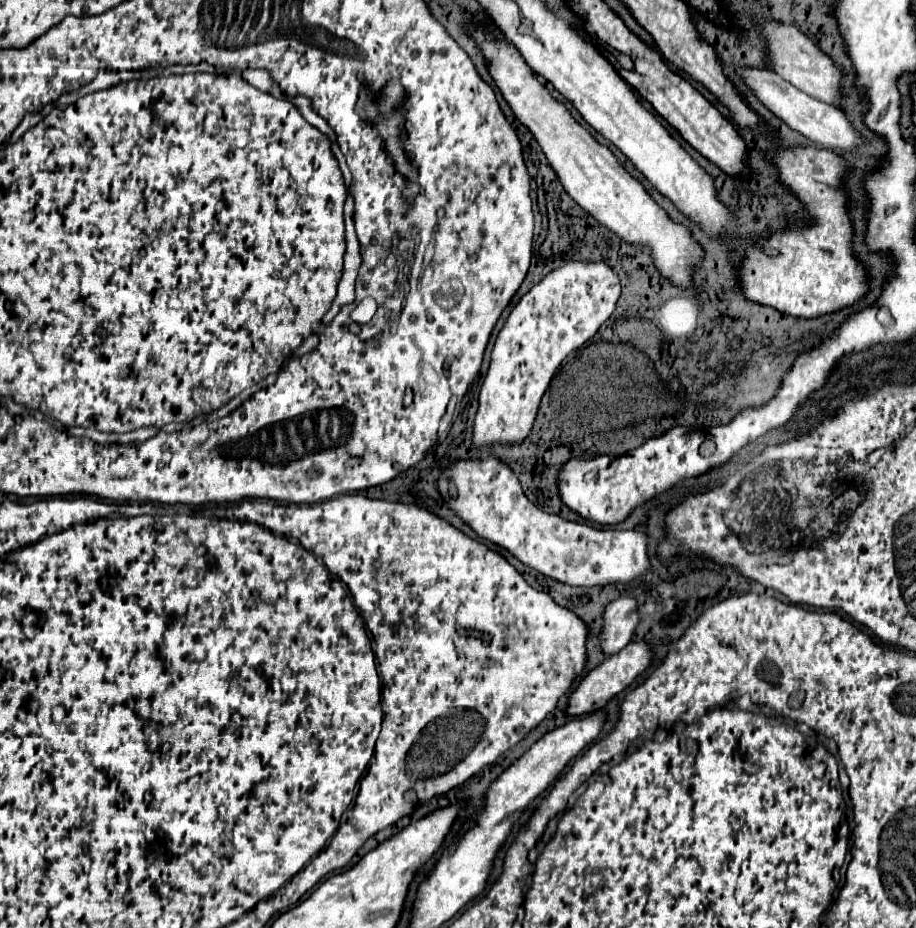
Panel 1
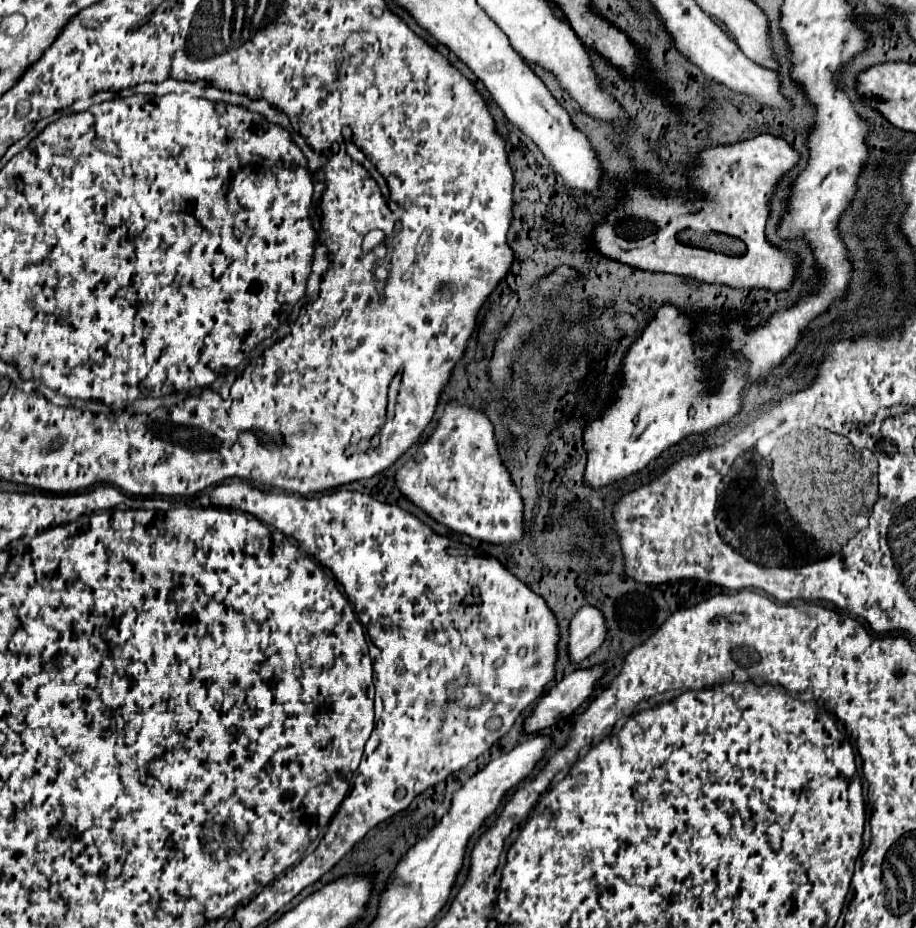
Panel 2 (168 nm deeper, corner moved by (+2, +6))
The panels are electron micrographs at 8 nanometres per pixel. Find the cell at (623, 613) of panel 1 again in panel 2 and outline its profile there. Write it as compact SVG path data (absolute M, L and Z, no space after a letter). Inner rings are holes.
M584 605L570 623L570 659L574 663L586 659L590 653L600 649L606 635L608 627L604 613L594 605Z

